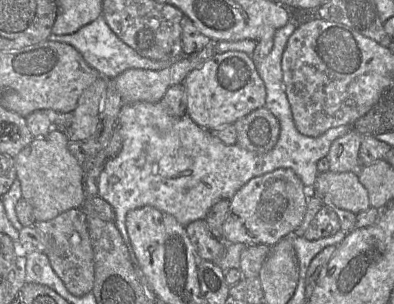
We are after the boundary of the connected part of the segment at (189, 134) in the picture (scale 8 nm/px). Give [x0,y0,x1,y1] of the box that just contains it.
[98,17,353,270]

